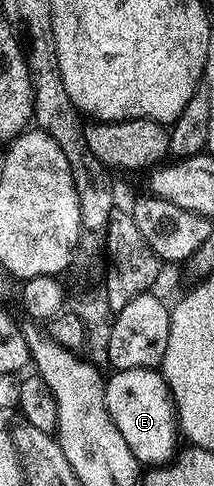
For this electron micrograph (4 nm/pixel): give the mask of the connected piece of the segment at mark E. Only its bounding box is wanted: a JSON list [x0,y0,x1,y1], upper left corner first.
[106,367,180,465]

